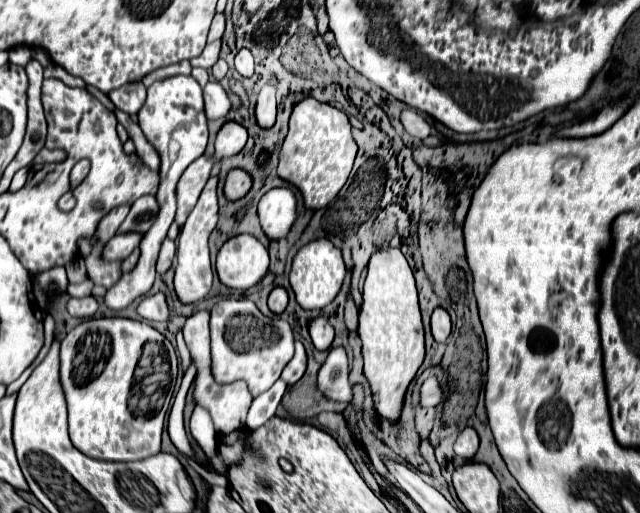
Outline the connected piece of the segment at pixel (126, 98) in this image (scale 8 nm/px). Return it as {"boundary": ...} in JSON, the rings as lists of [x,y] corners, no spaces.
{"boundary":[[[135,82],[135,84],[125,84],[123,88],[117,88],[117,90],[111,90],[107,94],[111,98],[111,102],[127,112],[129,116],[137,114],[141,110],[141,106],[145,104],[145,96],[147,96],[147,90],[143,88],[141,82]]]}

